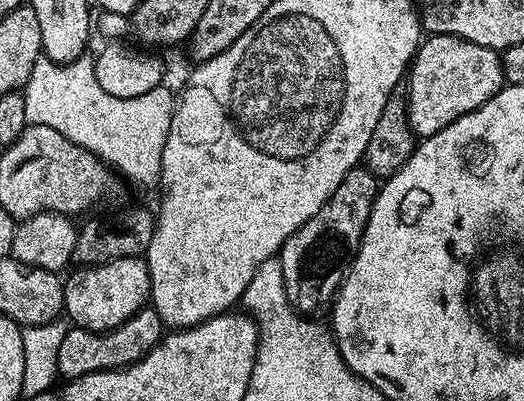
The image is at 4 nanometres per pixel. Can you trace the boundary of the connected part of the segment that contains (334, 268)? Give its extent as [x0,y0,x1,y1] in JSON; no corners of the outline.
[277,166,377,313]

